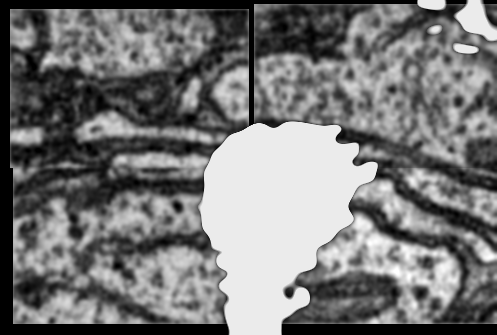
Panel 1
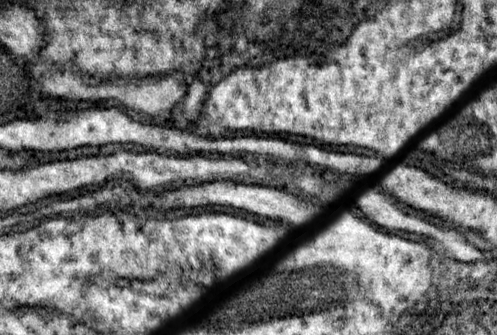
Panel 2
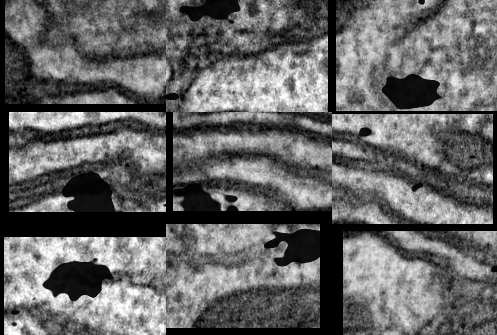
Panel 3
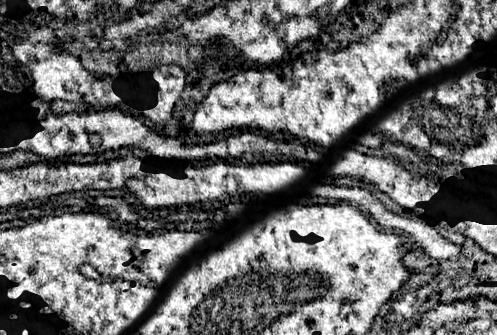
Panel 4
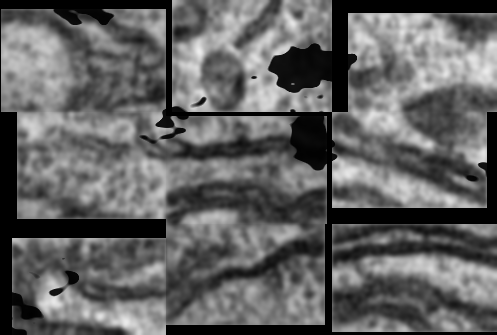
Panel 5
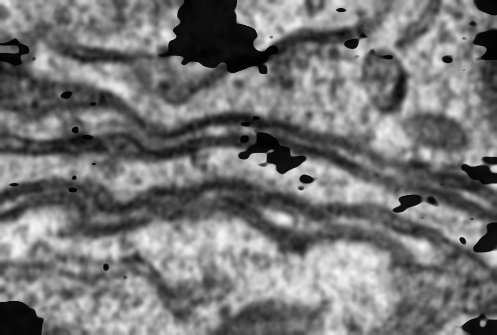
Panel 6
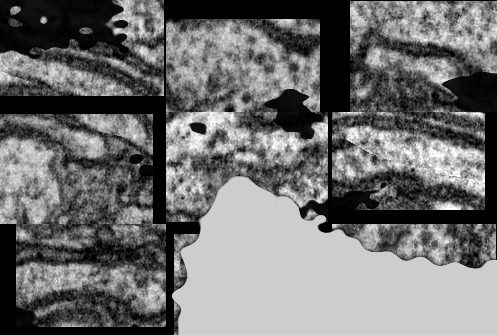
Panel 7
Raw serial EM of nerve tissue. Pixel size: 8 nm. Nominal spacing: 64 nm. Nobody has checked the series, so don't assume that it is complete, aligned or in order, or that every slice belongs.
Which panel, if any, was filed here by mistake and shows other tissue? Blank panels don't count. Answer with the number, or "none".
none

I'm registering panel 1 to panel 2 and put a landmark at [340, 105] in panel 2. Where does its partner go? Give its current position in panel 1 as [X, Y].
[335, 96]

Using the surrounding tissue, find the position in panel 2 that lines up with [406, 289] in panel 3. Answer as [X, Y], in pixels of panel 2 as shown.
[381, 264]

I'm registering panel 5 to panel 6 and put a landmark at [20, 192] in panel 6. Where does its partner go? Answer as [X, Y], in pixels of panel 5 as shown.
[181, 196]

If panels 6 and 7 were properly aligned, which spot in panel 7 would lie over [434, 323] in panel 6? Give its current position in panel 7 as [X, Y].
[107, 218]

